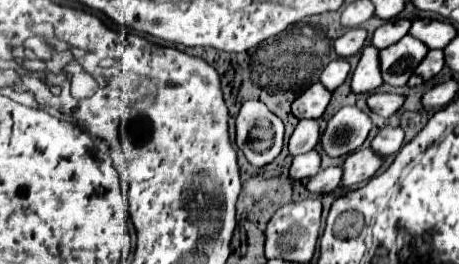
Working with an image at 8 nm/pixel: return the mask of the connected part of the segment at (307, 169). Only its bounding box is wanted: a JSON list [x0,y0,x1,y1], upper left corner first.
[289,151,321,181]

